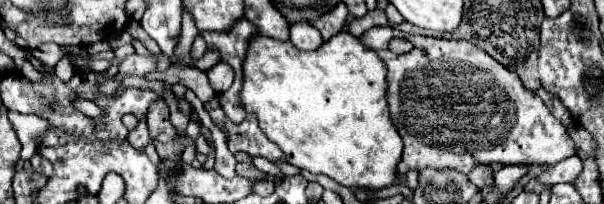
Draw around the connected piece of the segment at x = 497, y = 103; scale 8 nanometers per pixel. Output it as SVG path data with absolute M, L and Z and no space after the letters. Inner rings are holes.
M372 27L360 39L364 45L374 49L388 67L390 117L404 139L404 153L398 165L400 175L406 175L410 169L422 171L424 167L470 173L474 165L486 165L490 161L502 165L556 165L560 159L578 155L578 147L570 139L568 129L548 111L542 99L534 91L528 91L514 71L502 67L474 43L406 35L394 27ZM392 37L408 37L414 43L414 49L406 55L392 53L388 49Z

